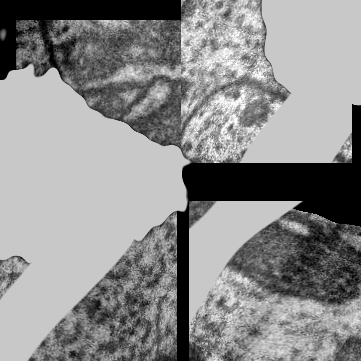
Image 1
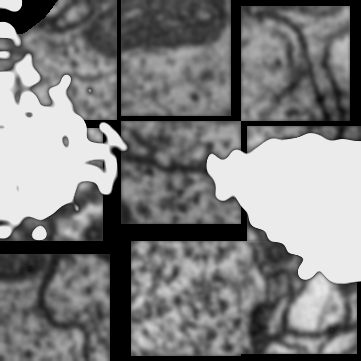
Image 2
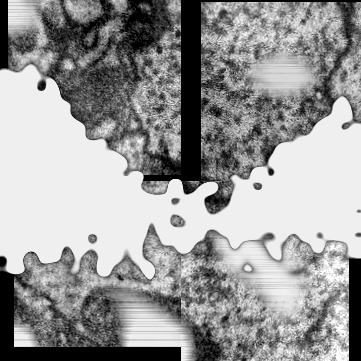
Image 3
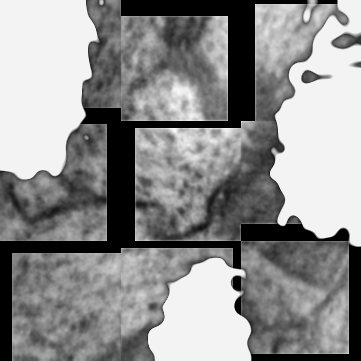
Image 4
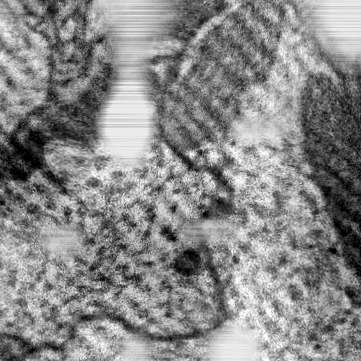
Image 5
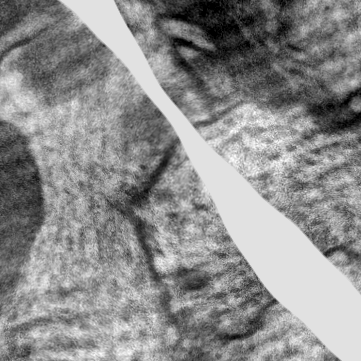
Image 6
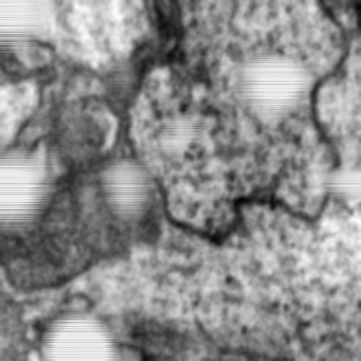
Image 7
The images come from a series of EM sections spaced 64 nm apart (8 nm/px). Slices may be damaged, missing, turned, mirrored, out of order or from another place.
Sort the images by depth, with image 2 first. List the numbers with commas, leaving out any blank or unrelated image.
2, 3, 6, 1, 5, 4, 7

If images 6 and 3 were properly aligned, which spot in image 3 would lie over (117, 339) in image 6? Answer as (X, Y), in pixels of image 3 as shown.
(300, 252)

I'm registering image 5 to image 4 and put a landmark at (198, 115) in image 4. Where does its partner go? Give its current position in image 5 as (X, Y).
(95, 146)

